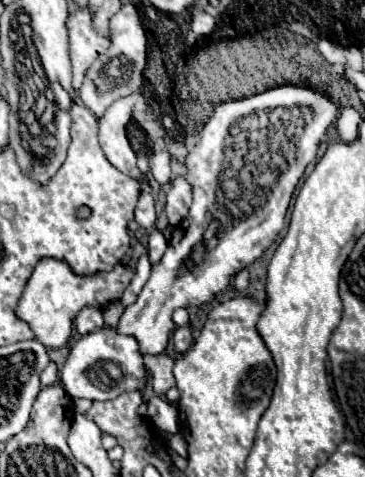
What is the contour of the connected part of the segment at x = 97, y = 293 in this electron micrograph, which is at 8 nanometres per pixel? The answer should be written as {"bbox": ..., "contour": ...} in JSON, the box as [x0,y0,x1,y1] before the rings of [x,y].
{"bbox":[17,257,133,349],"contour":[[[43,257],[35,265],[33,275],[27,281],[27,287],[19,299],[17,317],[27,321],[29,327],[35,331],[35,337],[51,349],[63,347],[73,331],[73,319],[83,307],[99,307],[105,309],[109,303],[119,301],[123,291],[127,289],[129,281],[133,279],[133,269],[119,263],[109,273],[95,273],[95,275],[75,275],[67,263],[61,259]]]}

